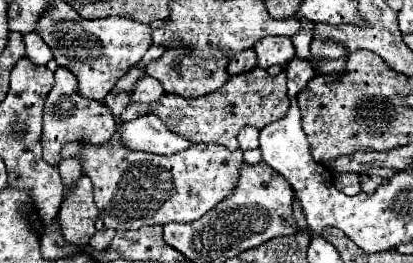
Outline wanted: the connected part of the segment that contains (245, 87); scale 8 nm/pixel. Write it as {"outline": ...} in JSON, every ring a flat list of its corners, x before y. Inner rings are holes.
{"outline":[[257,67,251,73,233,75,217,93,209,93,205,97,185,99,177,95,163,95,163,101,155,101,151,105,145,103,129,103,123,111,121,119,131,121,141,115,155,113,169,131,189,137,195,143,219,143,225,145,229,151,237,149,237,133,245,125,253,125,257,129,263,129,265,125,279,121,287,115,289,109,289,97,287,97,287,77,281,71,277,77,271,77,265,69]]}

